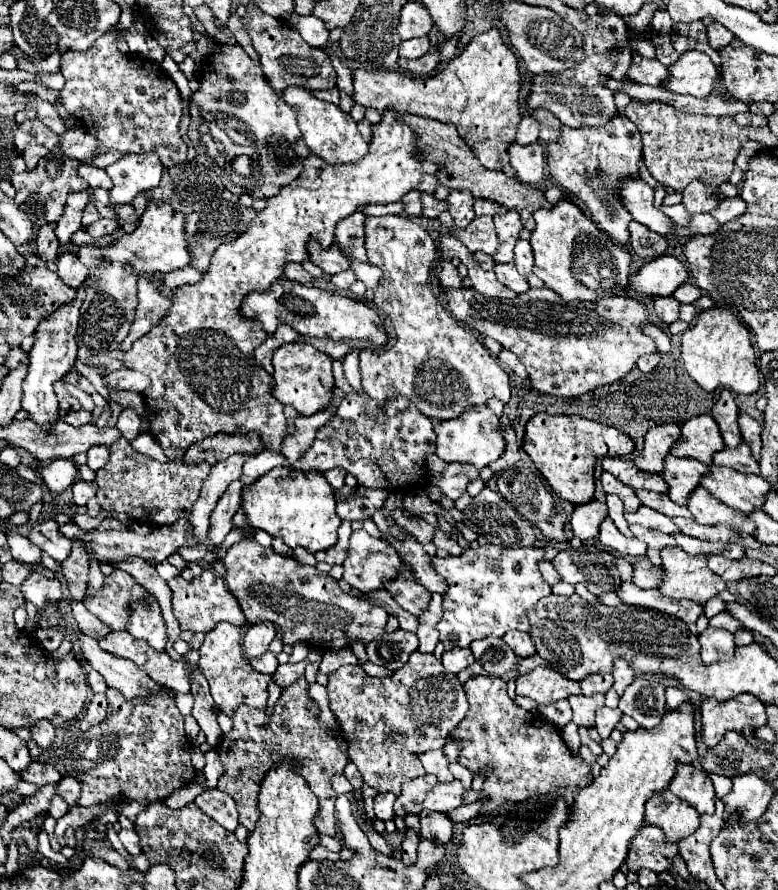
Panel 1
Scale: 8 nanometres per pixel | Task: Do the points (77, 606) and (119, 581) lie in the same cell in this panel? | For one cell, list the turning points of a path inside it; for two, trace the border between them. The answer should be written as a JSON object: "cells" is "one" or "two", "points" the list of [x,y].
{"cells":"two","points":[[83,600],[88,610],[105,625],[108,625],[111,631]]}

